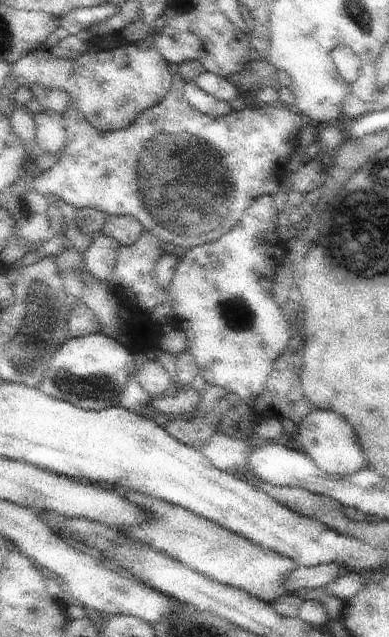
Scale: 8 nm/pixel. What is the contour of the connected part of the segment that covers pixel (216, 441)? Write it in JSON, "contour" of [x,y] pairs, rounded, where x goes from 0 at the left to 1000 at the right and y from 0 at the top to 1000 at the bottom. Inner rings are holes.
{"contour":[[[550,678],[519,711],[560,735],[581,743],[607,736],[632,736],[640,730],[645,705],[627,686]]]}

